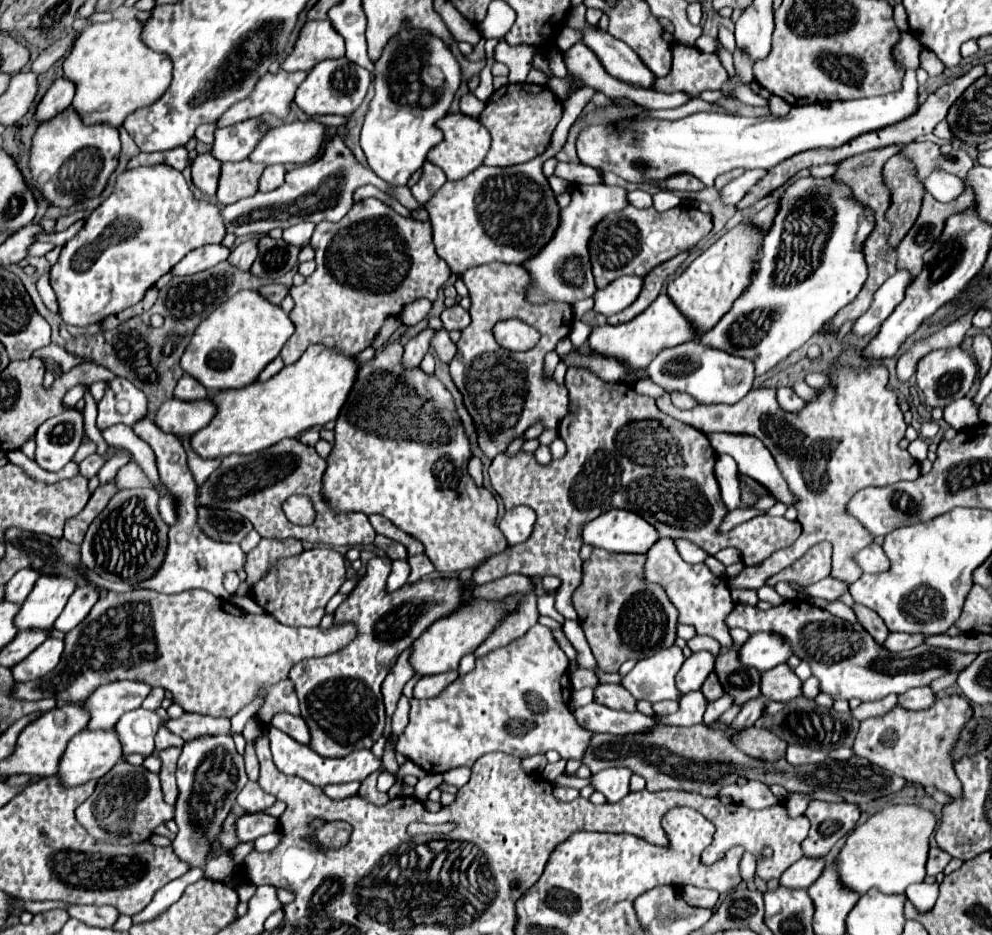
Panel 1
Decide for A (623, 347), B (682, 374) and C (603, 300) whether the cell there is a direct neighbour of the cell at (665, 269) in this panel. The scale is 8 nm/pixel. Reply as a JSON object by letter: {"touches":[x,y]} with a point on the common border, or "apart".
{"A":{"touches":[636,315]},"B":"apart","C":{"touches":[631,302]}}

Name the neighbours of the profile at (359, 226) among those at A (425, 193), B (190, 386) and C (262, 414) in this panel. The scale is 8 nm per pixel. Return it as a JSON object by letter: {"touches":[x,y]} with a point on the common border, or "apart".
{"A":"apart","B":"apart","C":{"touches":[326,346]}}

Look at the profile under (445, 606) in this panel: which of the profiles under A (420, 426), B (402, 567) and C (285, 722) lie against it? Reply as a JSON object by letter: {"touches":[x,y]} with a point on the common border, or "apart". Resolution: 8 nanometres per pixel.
{"A":{"touches":[448,575]},"B":{"touches":[386,582]},"C":{"touches":[308,728]}}

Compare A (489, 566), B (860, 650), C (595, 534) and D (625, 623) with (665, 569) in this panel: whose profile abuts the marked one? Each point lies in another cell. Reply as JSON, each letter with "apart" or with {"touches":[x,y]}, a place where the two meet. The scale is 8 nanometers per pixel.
{"A":{"touches":[667,537]},"B":{"touches":[728,615]},"C":{"touches":[652,545]},"D":{"touches":[661,589]}}

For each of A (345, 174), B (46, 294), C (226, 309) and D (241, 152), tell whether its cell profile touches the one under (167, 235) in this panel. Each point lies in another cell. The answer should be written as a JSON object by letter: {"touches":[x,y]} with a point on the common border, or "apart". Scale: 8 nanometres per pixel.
{"A":{"touches":[221,221]},"B":{"touches":[53,291]},"C":"apart","D":"apart"}

